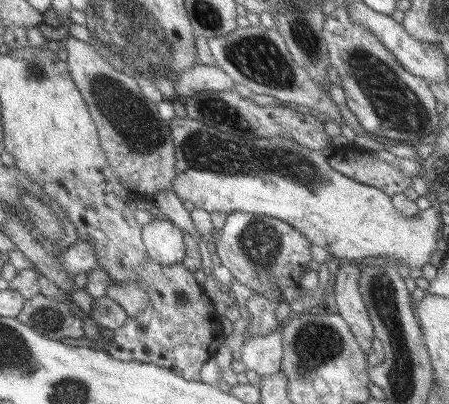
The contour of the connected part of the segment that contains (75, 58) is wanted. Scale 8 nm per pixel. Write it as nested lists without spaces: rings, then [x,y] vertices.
[[[70,36],[65,40],[64,63],[70,80],[87,105],[110,171],[124,189],[142,198],[150,198],[159,191],[172,190],[175,178],[174,142],[169,120],[158,117],[156,103],[174,98],[173,83],[165,77],[156,77],[153,82],[140,75],[132,79],[114,71],[90,44]]]

